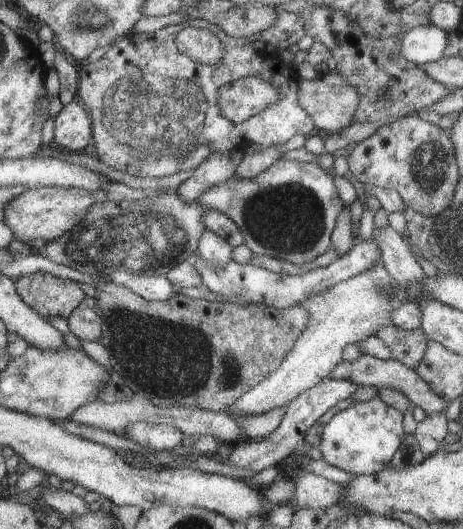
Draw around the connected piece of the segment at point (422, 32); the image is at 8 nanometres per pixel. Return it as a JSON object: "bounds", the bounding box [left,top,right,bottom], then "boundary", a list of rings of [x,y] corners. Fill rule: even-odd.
{"bounds":[400,26,446,66],"boundary":[[[415,26],[400,37],[400,57],[420,66],[444,56],[446,32],[436,26]]]}

